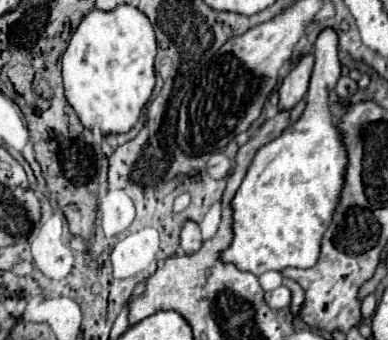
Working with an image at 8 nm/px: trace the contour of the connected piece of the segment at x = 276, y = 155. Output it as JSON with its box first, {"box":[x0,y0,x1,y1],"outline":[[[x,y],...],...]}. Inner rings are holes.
{"box":[219,27,347,277],"outline":[[[325,27],[313,47],[315,67],[303,115],[277,139],[255,153],[245,179],[231,201],[233,241],[219,255],[223,263],[233,263],[237,269],[251,271],[257,277],[265,271],[283,271],[287,267],[307,269],[317,263],[321,237],[331,223],[347,165],[339,131],[331,123],[327,99],[341,77],[337,49],[339,39],[335,29]]]}

